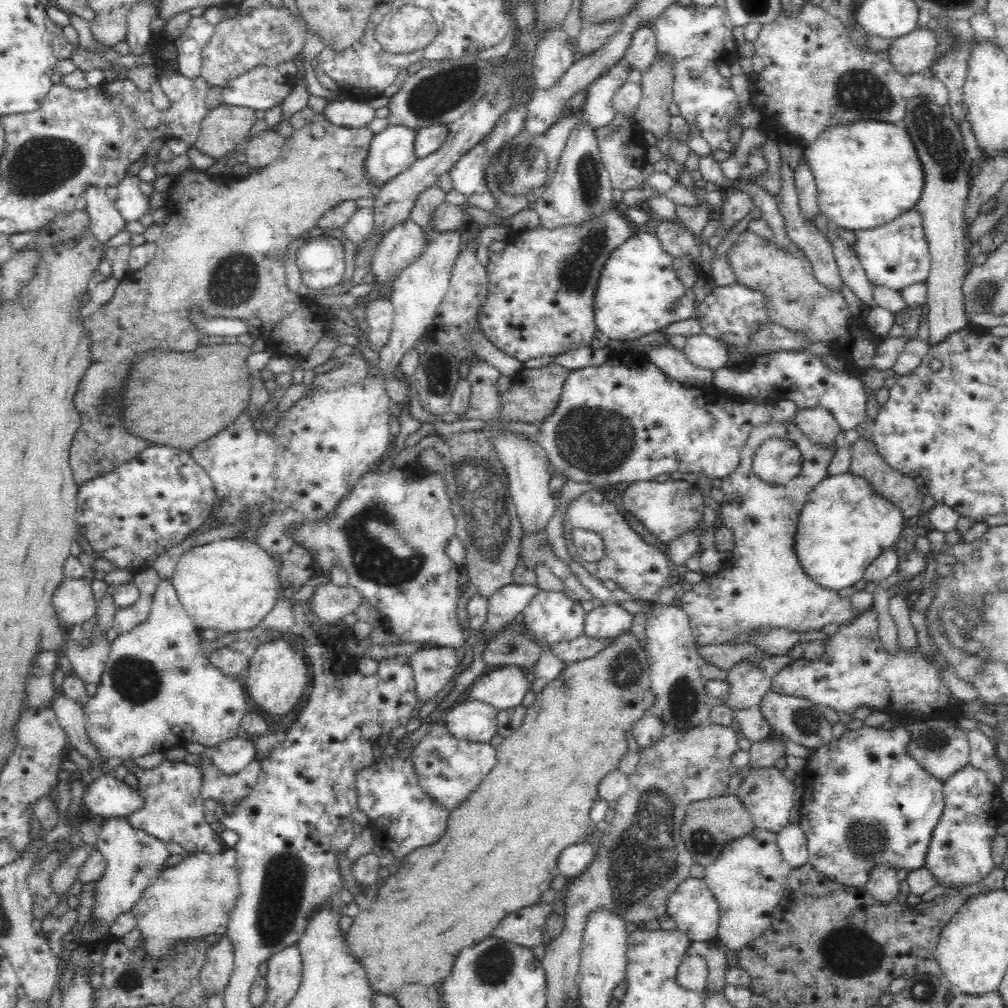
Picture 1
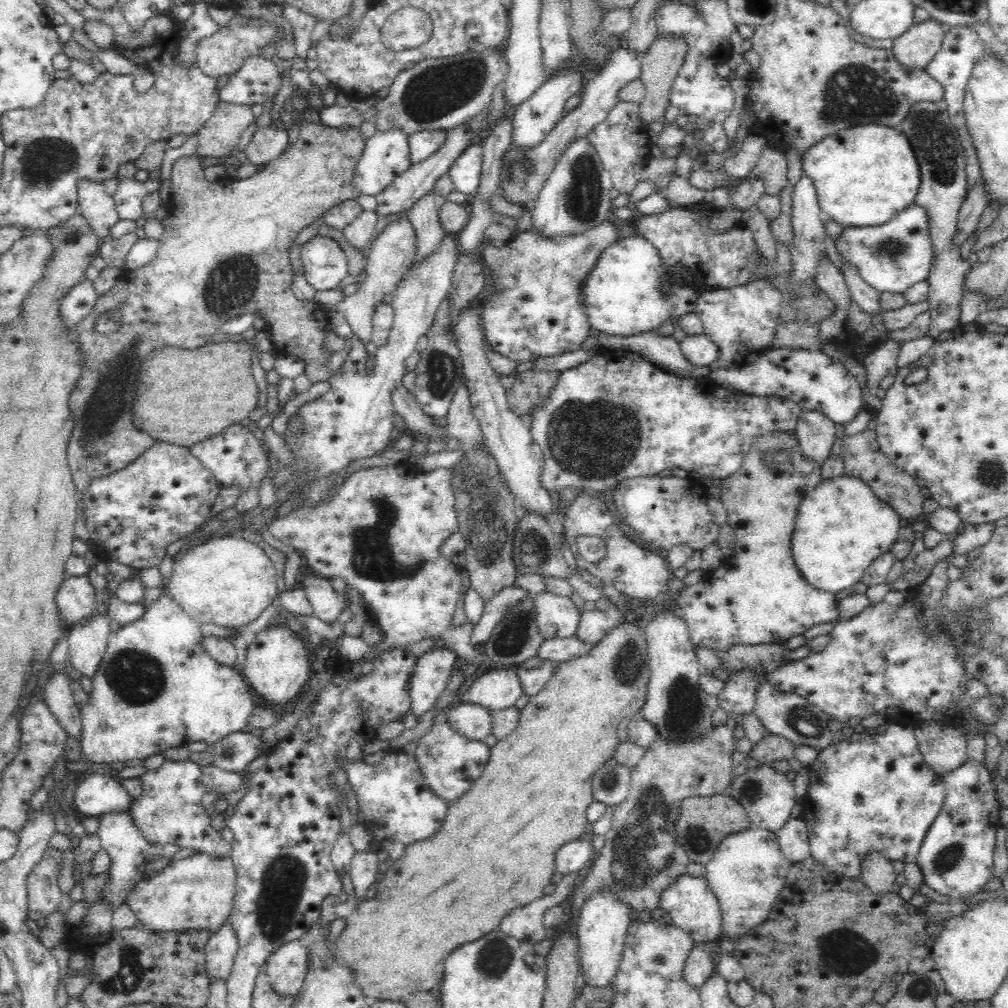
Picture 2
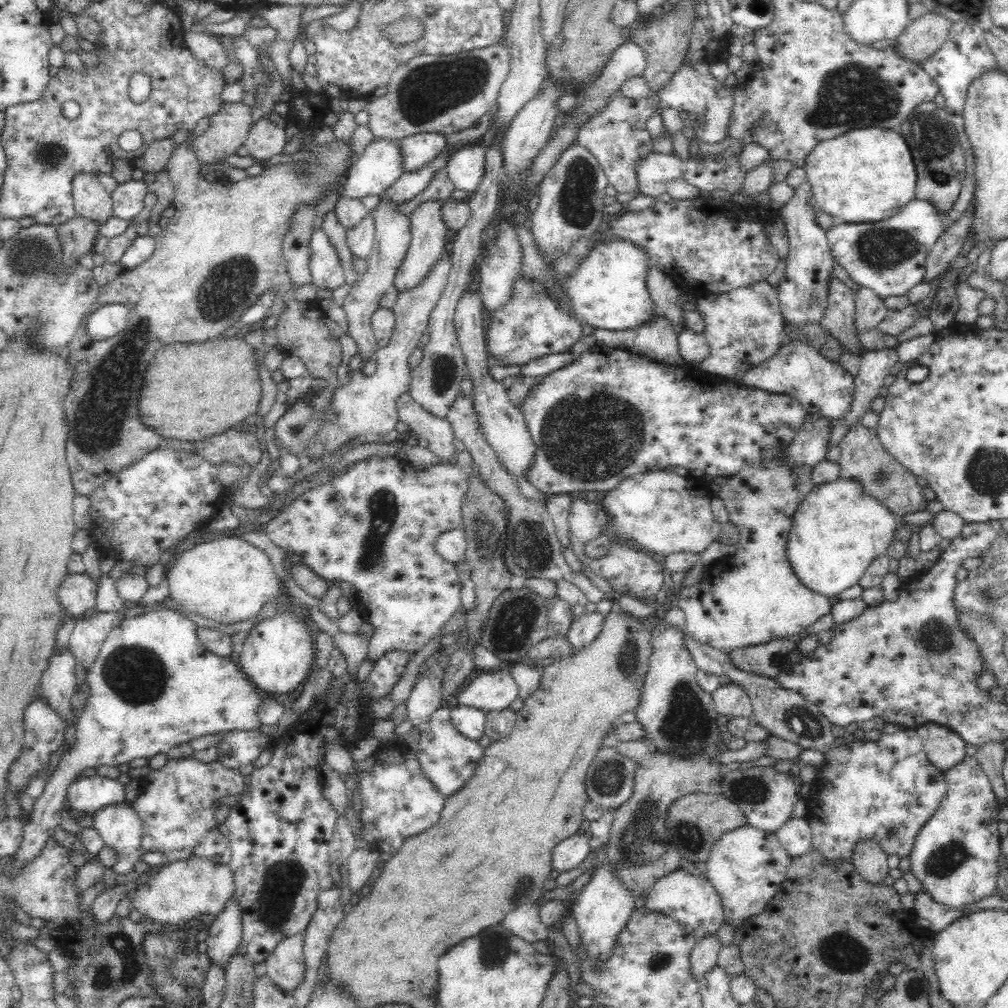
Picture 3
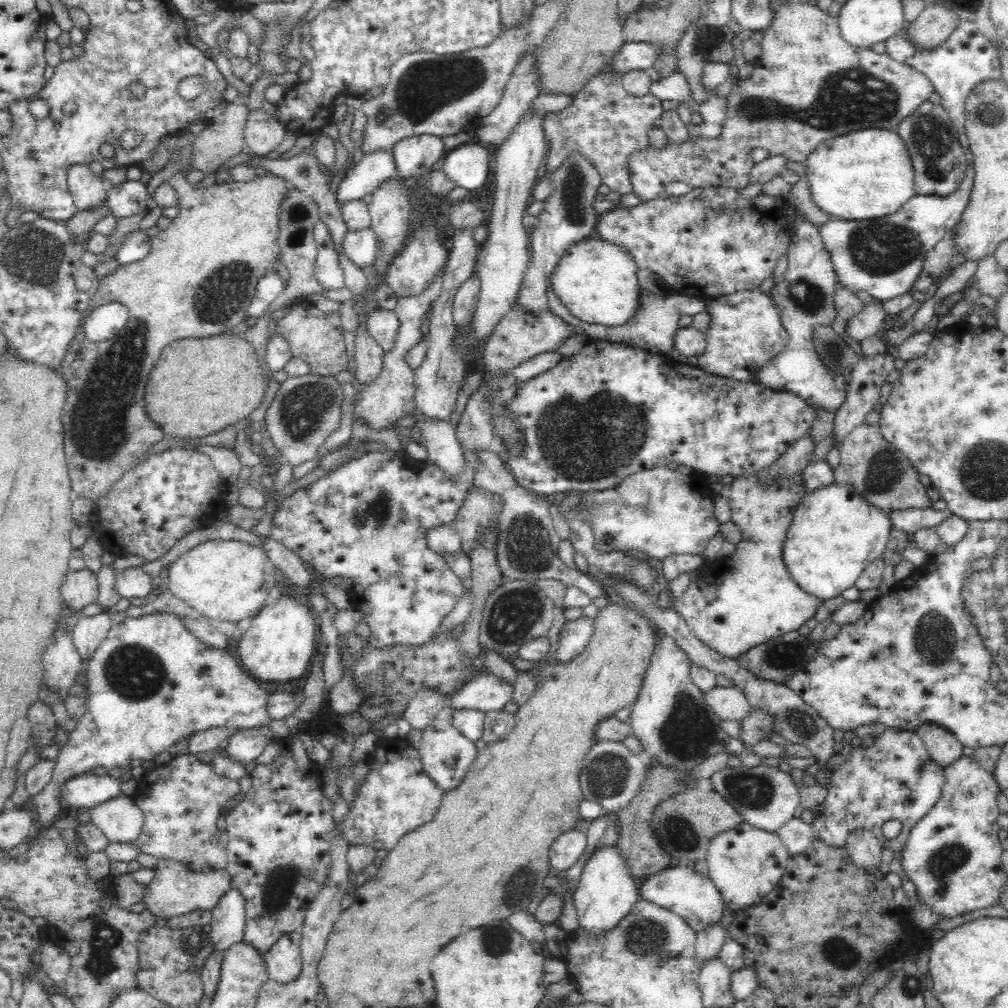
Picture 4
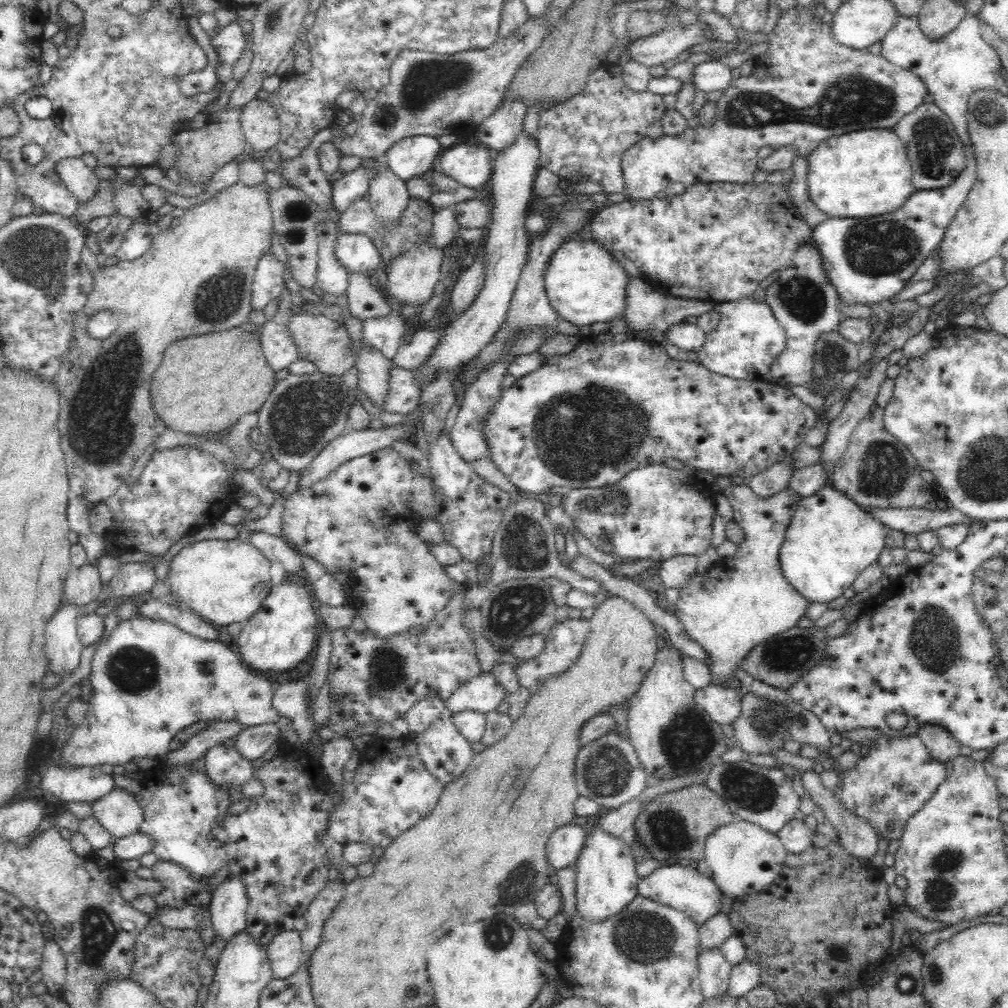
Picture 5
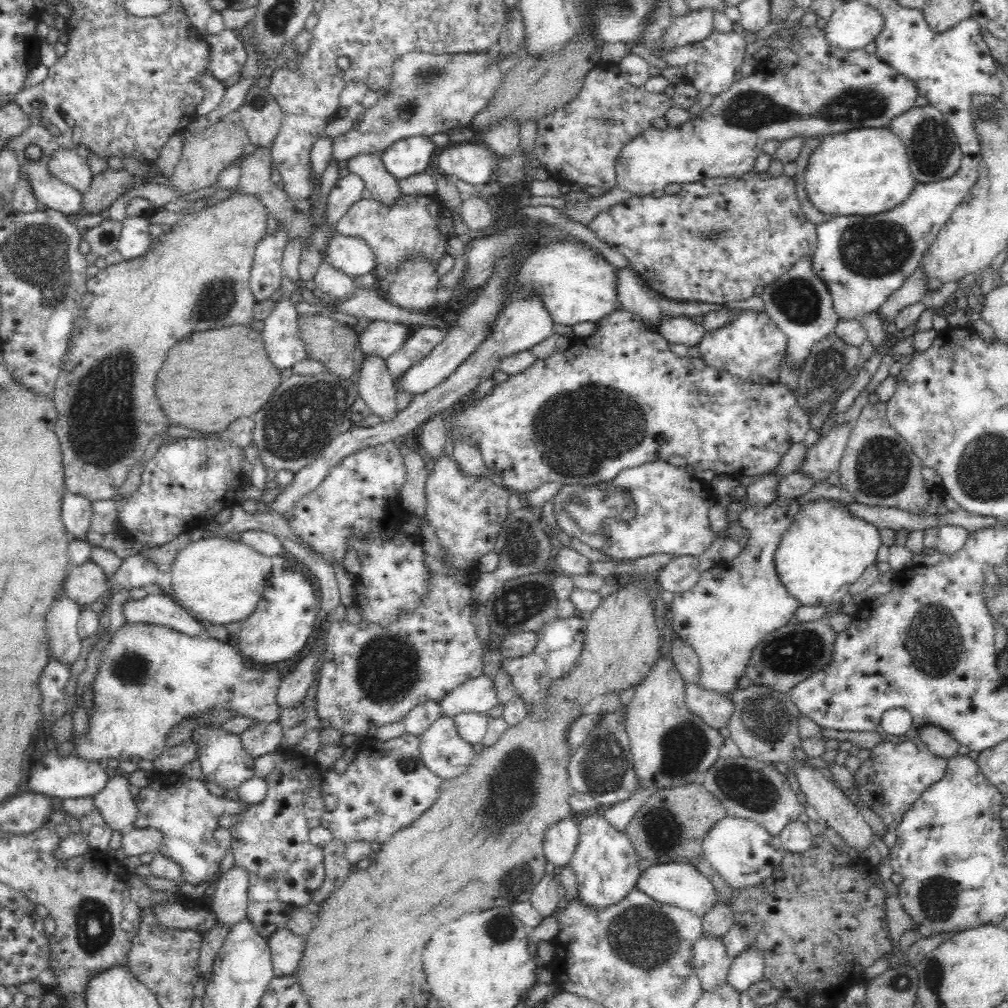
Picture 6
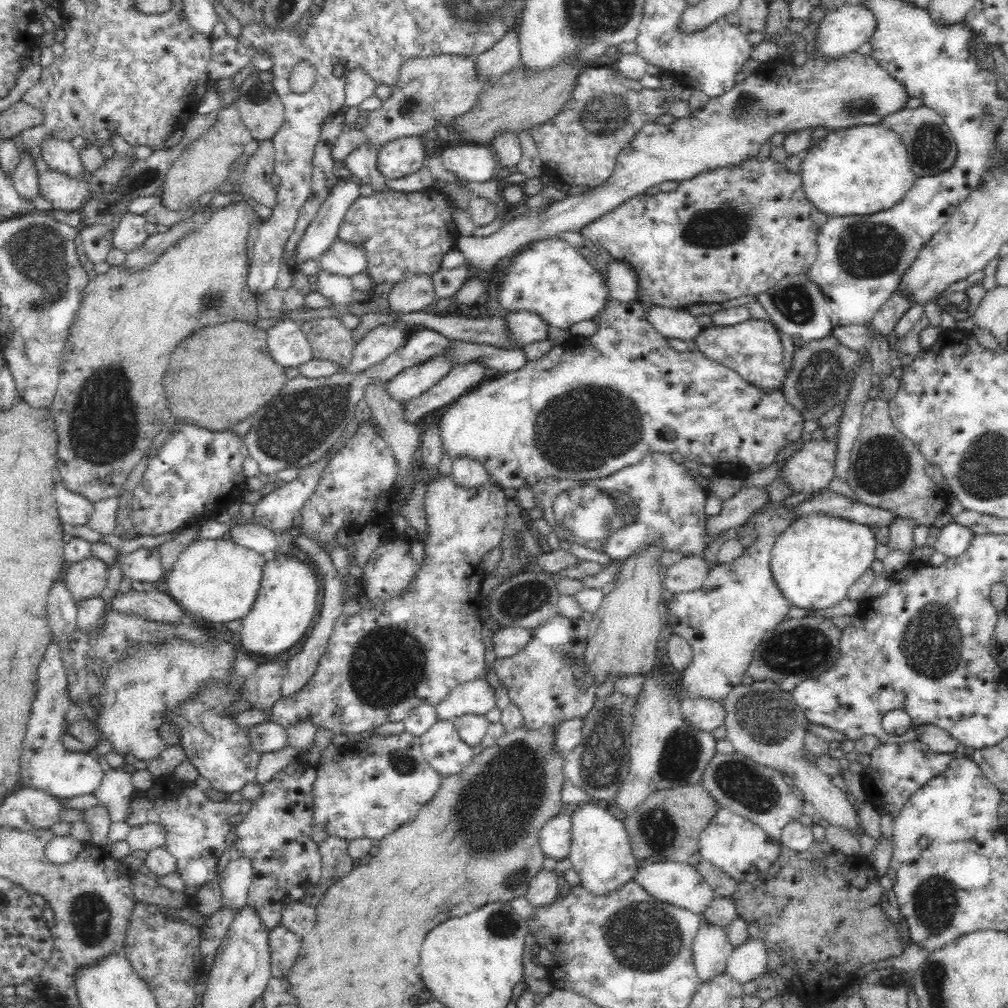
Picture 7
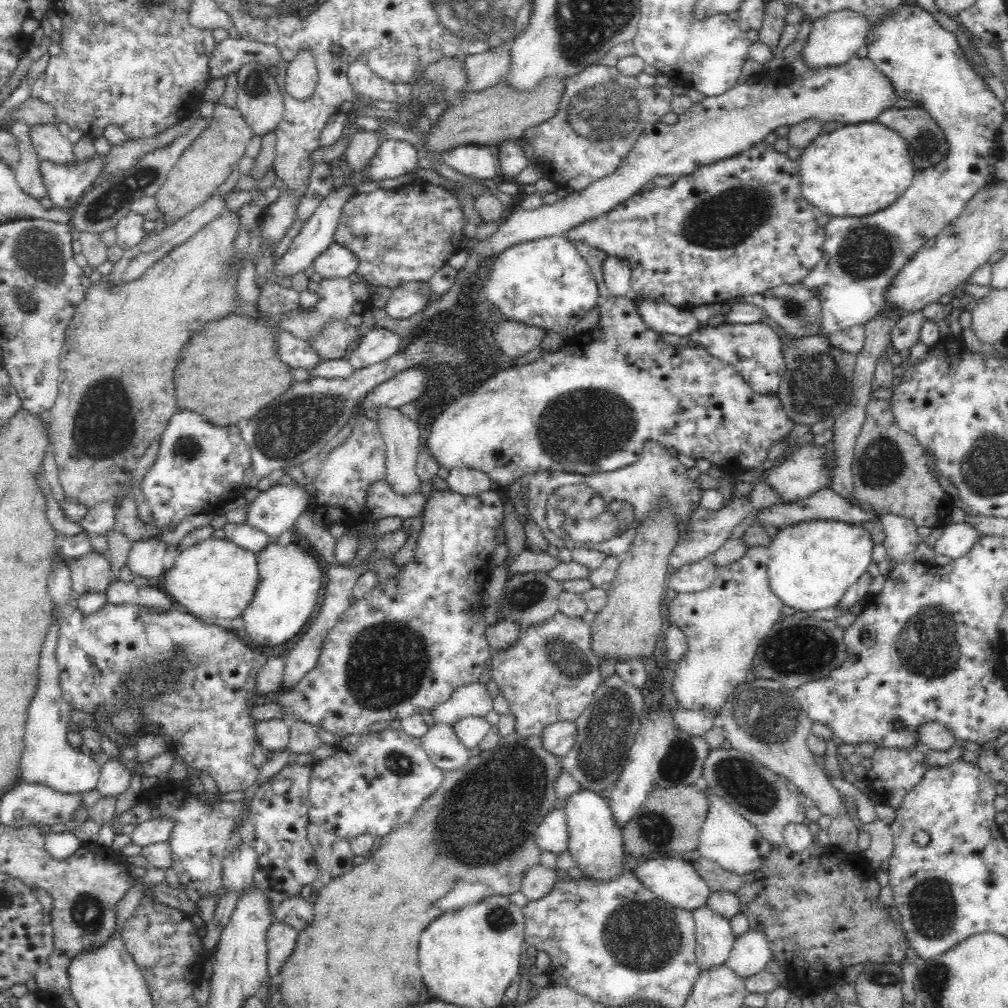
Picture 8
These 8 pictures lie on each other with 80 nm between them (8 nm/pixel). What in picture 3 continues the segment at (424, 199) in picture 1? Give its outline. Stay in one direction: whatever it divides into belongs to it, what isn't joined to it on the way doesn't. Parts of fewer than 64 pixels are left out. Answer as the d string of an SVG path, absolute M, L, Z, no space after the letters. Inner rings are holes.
M426 201L418 205L412 212L411 222L411 240L400 266L396 270L396 276L392 280L392 287L397 292L413 289L418 286L422 280L426 278L428 271L441 259L442 253L445 251L446 244L446 223L444 223L442 213L440 212L440 202Z

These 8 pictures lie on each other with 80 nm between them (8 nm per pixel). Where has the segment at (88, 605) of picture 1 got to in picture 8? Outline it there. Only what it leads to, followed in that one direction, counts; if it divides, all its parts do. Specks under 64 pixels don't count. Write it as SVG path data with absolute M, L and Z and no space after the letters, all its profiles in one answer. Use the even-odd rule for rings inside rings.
M92 550L78 559L67 560L72 572L72 591L76 594L105 592L113 582L112 567L106 554Z

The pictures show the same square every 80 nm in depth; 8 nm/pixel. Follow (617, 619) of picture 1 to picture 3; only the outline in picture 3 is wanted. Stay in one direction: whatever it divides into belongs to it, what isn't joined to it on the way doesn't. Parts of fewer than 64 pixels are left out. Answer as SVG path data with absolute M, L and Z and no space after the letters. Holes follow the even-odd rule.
M596 611L592 613L584 612L583 615L572 620L568 632L563 636L571 645L574 653L581 652L597 638L596 634L602 628L602 622L604 622L604 615Z

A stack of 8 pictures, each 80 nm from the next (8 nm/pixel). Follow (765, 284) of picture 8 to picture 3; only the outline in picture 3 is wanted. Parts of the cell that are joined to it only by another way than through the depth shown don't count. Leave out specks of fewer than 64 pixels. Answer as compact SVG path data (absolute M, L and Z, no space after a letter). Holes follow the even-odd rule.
M701 191L689 199L656 198L648 208L640 211L622 209L618 214L606 216L605 225L608 225L608 232L614 238L630 241L640 247L640 250L644 249L648 255L648 266L660 268L670 276L682 293L725 293L766 280L779 262L778 251L766 232L766 227L778 216L776 212L763 209L765 204L767 200L761 198L750 208L750 205L738 204L730 199L717 199L712 193ZM750 209L754 210L755 216L748 216Z

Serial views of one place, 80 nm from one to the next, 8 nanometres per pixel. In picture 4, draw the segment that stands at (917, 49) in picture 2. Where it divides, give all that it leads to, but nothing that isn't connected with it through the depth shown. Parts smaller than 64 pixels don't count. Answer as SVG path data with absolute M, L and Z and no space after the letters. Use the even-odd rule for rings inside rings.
M927 4L917 19L910 23L908 37L920 49L932 49L942 45L956 29L959 16L943 4Z

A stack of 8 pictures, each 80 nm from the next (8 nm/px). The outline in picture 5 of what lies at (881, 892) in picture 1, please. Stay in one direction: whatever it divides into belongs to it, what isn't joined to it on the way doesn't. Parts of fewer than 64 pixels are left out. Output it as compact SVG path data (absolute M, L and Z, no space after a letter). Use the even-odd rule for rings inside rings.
M818 769L800 772L800 779L805 792L810 795L812 802L821 809L825 820L838 831L838 843L846 849L846 852L849 852L853 857L859 857L865 862L867 858L872 858L872 854L878 851L876 831L873 826L867 820L848 810L848 807L843 802L840 802L839 798L834 794L834 790L829 790L825 787Z

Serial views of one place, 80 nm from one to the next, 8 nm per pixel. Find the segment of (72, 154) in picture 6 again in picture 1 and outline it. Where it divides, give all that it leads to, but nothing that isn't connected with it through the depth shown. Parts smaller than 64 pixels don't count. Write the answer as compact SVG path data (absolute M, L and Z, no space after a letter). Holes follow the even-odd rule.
M89 186L84 190L81 202L80 206L89 218L89 229L101 244L122 230L125 220L115 201L106 194L106 187Z

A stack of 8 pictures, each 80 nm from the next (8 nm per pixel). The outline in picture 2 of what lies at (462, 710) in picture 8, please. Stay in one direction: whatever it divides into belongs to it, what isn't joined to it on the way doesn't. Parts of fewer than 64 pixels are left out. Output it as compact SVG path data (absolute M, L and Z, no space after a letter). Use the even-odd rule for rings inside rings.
M512 668L492 670L484 673L463 694L459 694L459 702L486 707L497 711L514 707L514 703L522 696L522 687L516 671Z

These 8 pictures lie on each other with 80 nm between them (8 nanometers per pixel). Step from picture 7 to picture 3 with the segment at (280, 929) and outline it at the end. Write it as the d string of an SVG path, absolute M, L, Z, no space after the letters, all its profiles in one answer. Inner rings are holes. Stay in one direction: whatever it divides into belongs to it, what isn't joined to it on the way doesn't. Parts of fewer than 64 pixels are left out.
M304 934L283 938L266 957L263 971L281 990L294 990L304 978L304 955L302 942Z

